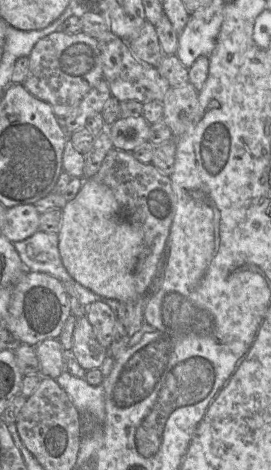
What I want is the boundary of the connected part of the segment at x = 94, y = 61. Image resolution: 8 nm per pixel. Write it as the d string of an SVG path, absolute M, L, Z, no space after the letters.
M52 32L36 42L28 58L28 73L22 85L33 96L50 104L56 116L66 118L96 83L103 79L98 40L84 32Z

